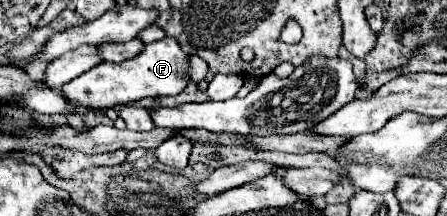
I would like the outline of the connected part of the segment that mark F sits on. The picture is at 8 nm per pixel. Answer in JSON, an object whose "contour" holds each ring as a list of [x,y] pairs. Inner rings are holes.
{"contour":[[[164,37],[160,41],[148,43],[142,53],[136,57],[122,61],[122,63],[98,63],[90,71],[82,73],[74,81],[66,83],[60,91],[82,109],[92,111],[106,111],[116,105],[128,105],[134,101],[140,101],[144,97],[162,97],[162,95],[178,95],[186,83],[190,81],[188,75],[188,57],[180,49],[178,41],[174,37]]]}

